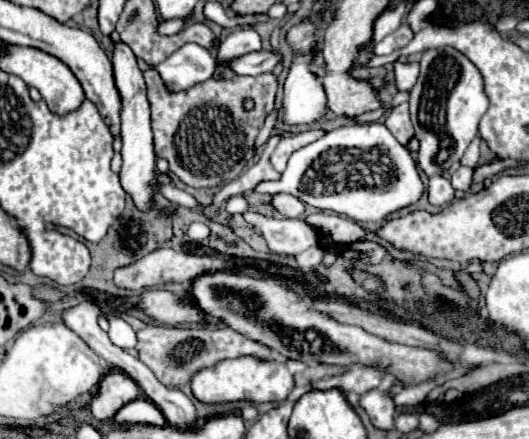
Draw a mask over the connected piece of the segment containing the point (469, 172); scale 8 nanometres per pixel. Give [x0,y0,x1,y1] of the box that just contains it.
[451,167,473,191]

